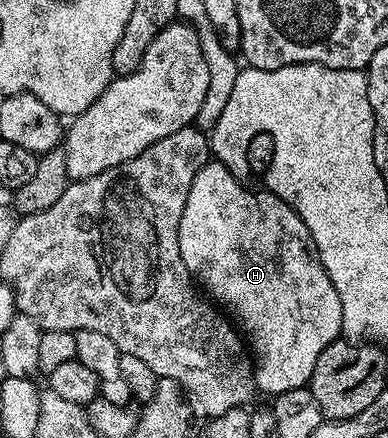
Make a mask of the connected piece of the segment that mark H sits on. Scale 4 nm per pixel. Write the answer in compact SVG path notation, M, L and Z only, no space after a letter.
M217 159L210 160L195 175L191 191L187 191L183 219L179 219L179 255L183 255L194 282L224 306L235 321L237 316L236 324L255 358L254 386L268 395L303 389L309 384L315 363L319 363L319 355L341 337L343 307L339 307L335 283L331 283L303 219L274 193L252 193L237 182L237 175Z

